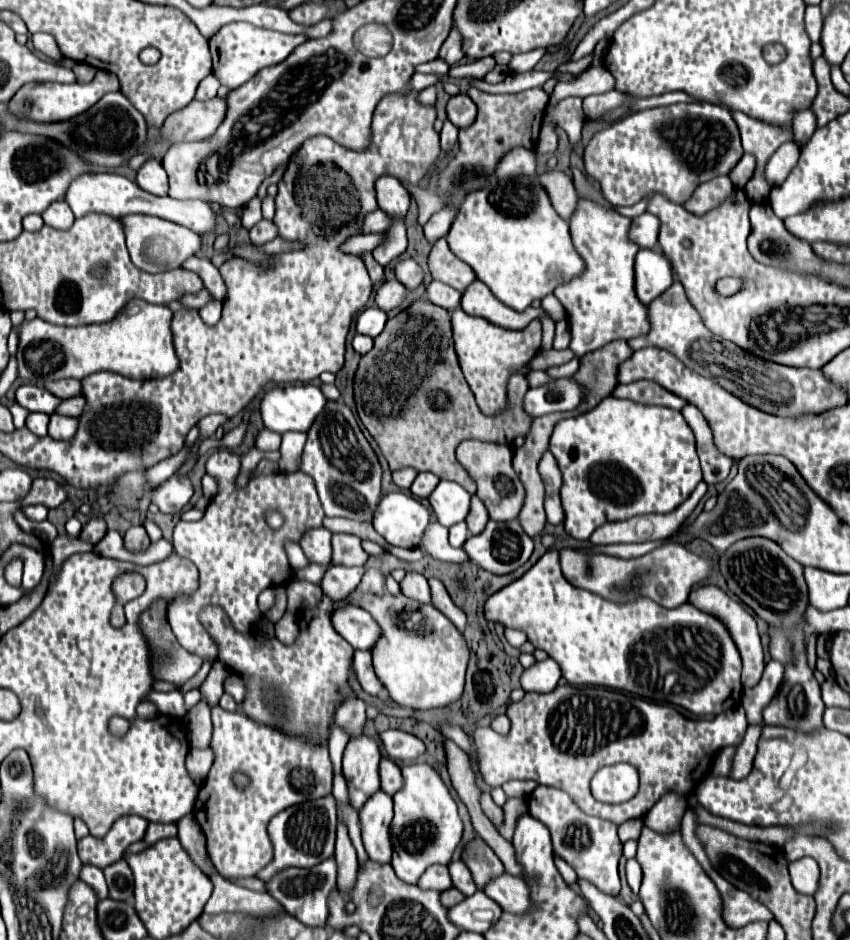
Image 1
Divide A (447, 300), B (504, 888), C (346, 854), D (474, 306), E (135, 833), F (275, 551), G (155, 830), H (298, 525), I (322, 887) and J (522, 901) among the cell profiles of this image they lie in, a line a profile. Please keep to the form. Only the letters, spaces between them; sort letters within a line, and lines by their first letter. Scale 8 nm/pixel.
A
B J
C
D
E
F H
G
I

